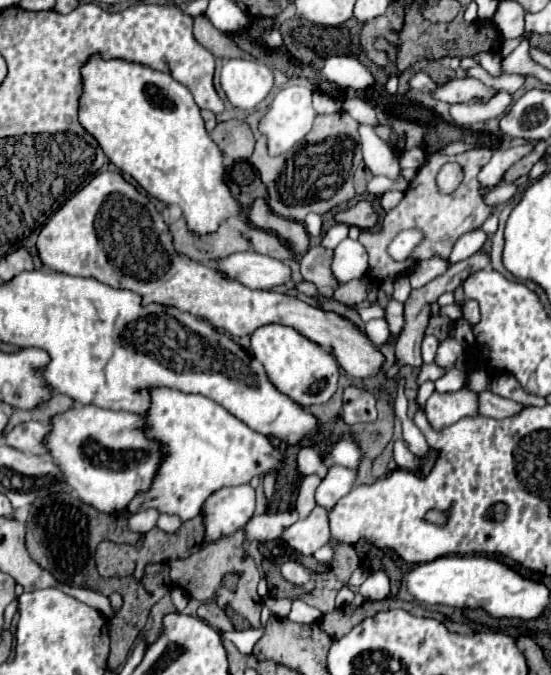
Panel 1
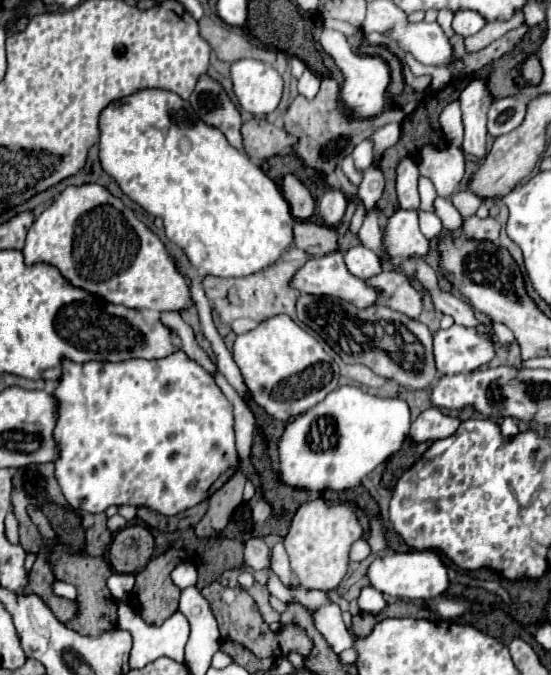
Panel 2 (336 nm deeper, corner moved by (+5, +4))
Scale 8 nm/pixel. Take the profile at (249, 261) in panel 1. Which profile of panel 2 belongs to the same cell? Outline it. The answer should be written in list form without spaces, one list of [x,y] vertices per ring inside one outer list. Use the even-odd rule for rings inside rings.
[[[349,201],[345,215],[338,228],[338,248],[332,250],[332,252],[328,252],[328,254],[324,254],[324,256],[320,256],[320,258],[310,258],[304,266],[300,266],[298,272],[294,274],[292,282],[290,282],[290,286],[292,286],[294,290],[298,290],[298,292],[302,292],[302,294],[314,294],[314,296],[322,296],[322,294],[340,296],[340,298],[344,298],[344,300],[356,304],[358,308],[366,308],[366,306],[370,306],[370,304],[376,302],[376,296],[378,296],[376,290],[374,290],[374,288],[368,288],[364,280],[352,276],[352,274],[346,270],[346,264],[344,264],[344,260],[342,260],[342,250],[348,248],[350,245],[345,234],[351,224],[351,219],[354,211],[357,209],[357,205],[356,202]]]

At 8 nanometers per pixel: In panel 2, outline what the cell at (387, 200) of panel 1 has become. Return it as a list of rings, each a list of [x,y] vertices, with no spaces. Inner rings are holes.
[[[306,68],[306,72],[302,74],[302,78],[298,80],[298,92],[308,98],[308,100],[314,100],[316,94],[320,90],[320,80]]]

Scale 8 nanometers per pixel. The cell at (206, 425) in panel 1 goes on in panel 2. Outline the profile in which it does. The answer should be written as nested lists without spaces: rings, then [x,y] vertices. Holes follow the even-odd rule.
[[[182,350],[164,358],[164,360],[126,360],[120,364],[108,364],[108,362],[88,362],[88,364],[72,364],[70,360],[64,360],[64,370],[60,384],[54,392],[58,400],[58,424],[54,430],[58,448],[60,448],[60,460],[56,460],[56,480],[62,488],[64,498],[74,510],[80,512],[104,512],[108,506],[122,506],[122,504],[136,504],[146,506],[162,516],[176,516],[198,502],[212,496],[218,488],[222,488],[232,474],[238,470],[238,452],[236,452],[236,440],[234,440],[234,416],[232,416],[232,404],[222,394],[222,390],[216,386],[214,378],[194,360],[190,360]]]

